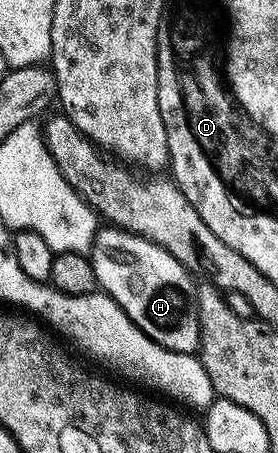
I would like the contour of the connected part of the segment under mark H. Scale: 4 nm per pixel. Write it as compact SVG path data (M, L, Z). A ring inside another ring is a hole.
M103 226L94 234L94 243L90 247L89 255L98 287L113 299L113 302L149 339L161 347L182 354L196 353L200 349L201 325L194 277L161 245L114 226Z

